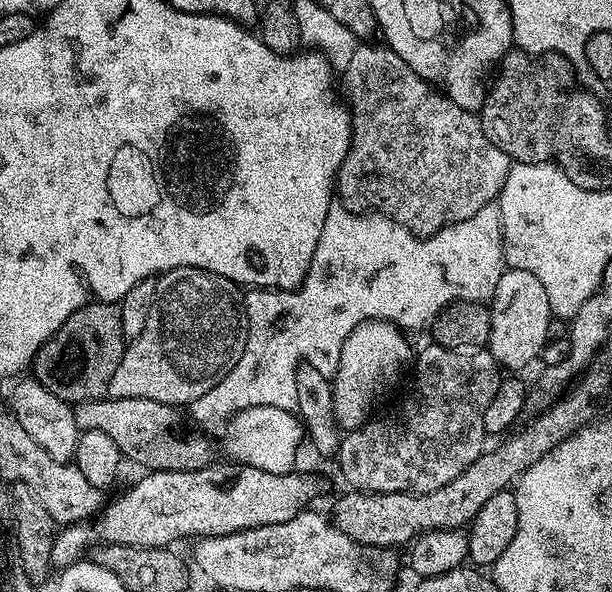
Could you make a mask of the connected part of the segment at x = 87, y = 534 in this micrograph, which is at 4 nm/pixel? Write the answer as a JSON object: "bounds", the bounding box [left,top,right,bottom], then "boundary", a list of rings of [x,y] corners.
{"bounds":[52,463,320,570],"boundary":[[[213,463],[194,471],[154,469],[145,472],[145,477],[129,493],[103,508],[95,523],[65,525],[57,532],[52,548],[53,566],[61,570],[72,565],[81,560],[86,546],[99,541],[163,549],[183,537],[221,537],[254,527],[286,523],[305,512],[320,493],[320,481],[312,473],[271,473],[249,465],[227,464]]]}

